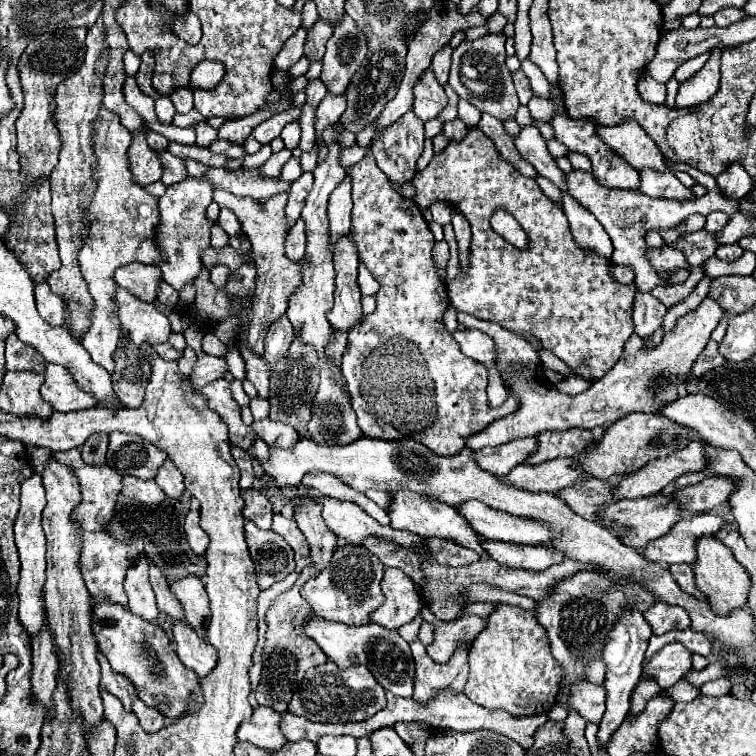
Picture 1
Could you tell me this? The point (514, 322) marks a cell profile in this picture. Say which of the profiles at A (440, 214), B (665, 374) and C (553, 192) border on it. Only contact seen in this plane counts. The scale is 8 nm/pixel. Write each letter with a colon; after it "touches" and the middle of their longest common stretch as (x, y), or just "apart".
A: touches (441, 201)
B: touches (490, 321)
C: touches (545, 194)

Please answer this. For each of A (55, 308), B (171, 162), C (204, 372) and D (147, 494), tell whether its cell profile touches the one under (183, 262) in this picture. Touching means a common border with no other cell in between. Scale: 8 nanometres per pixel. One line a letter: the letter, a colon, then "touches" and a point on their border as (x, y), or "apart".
A: apart
B: touches (178, 182)
C: apart
D: apart

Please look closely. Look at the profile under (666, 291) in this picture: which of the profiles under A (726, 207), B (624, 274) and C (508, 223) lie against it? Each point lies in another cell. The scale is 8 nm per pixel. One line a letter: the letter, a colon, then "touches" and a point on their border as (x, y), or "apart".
A: touches (656, 285)
B: apart
C: apart

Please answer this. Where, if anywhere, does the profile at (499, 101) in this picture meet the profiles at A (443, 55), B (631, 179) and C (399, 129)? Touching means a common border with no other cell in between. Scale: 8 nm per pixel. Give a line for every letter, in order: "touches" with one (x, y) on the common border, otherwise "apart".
A: touches (449, 67)
B: apart
C: apart

